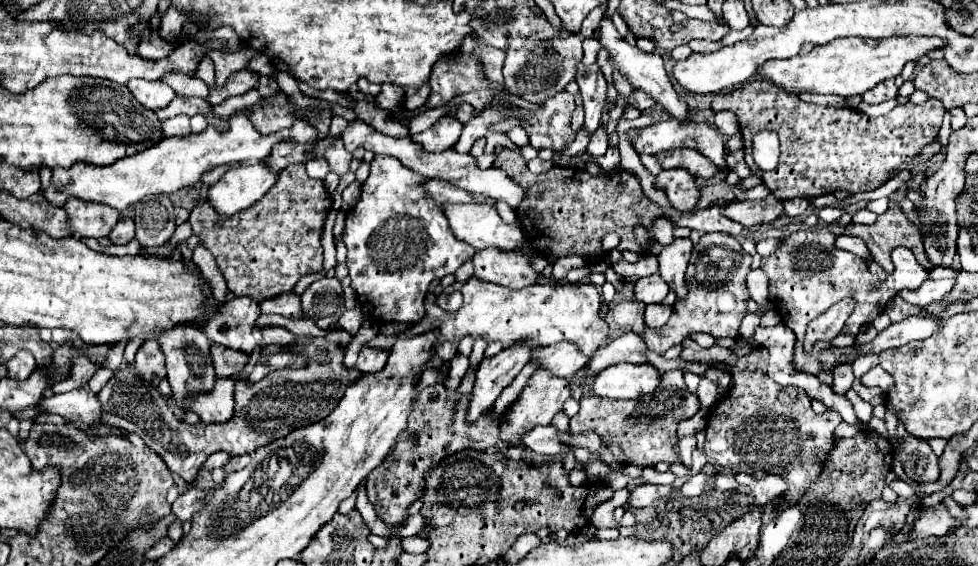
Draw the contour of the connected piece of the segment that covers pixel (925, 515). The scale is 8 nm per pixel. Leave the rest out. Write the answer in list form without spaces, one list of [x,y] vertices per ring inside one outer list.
[[[938,503],[934,507],[922,507],[920,519],[914,523],[914,531],[910,533],[912,539],[922,539],[930,535],[946,535],[950,529],[960,527],[960,521],[956,521],[944,503]]]

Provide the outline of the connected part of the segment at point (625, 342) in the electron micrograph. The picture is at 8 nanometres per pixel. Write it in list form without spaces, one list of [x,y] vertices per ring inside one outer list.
[[[626,333],[618,339],[614,339],[608,345],[602,345],[588,361],[590,373],[588,375],[596,375],[602,369],[610,367],[610,365],[618,365],[618,363],[648,363],[646,353],[648,353],[648,345],[642,341],[640,335],[636,333]]]

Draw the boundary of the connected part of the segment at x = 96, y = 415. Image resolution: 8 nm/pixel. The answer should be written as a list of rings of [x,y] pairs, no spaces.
[[[84,385],[82,389],[74,389],[70,393],[46,397],[46,399],[40,401],[38,409],[46,411],[46,413],[62,415],[70,421],[78,421],[78,427],[84,433],[88,433],[90,437],[98,437],[94,431],[88,429],[88,425],[100,423],[102,409],[100,409],[100,403],[96,399],[96,395],[90,391],[88,385]]]

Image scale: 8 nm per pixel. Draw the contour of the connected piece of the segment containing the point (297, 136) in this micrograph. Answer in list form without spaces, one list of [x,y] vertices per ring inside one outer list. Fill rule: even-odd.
[[[242,109],[232,113],[228,119],[228,129],[218,133],[214,127],[206,127],[202,133],[190,133],[188,137],[168,137],[160,143],[154,143],[150,149],[144,149],[136,155],[118,159],[112,165],[98,167],[88,163],[76,163],[70,169],[56,167],[52,169],[52,185],[44,189],[46,201],[52,205],[64,205],[68,197],[78,197],[84,201],[96,201],[106,203],[118,211],[124,211],[128,205],[142,201],[148,195],[170,195],[180,189],[192,187],[198,181],[202,181],[202,175],[218,165],[234,165],[234,163],[258,163],[264,161],[272,147],[278,141],[294,141],[294,143],[316,143],[318,141],[318,129],[312,121],[306,119],[294,119],[292,127],[282,129],[278,133],[262,135],[258,129],[254,129],[254,123],[250,121],[250,109]]]

